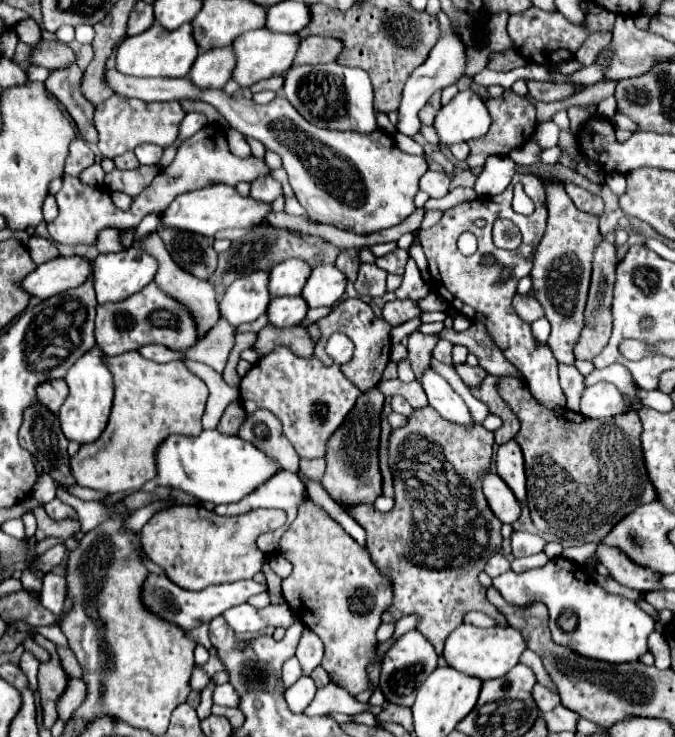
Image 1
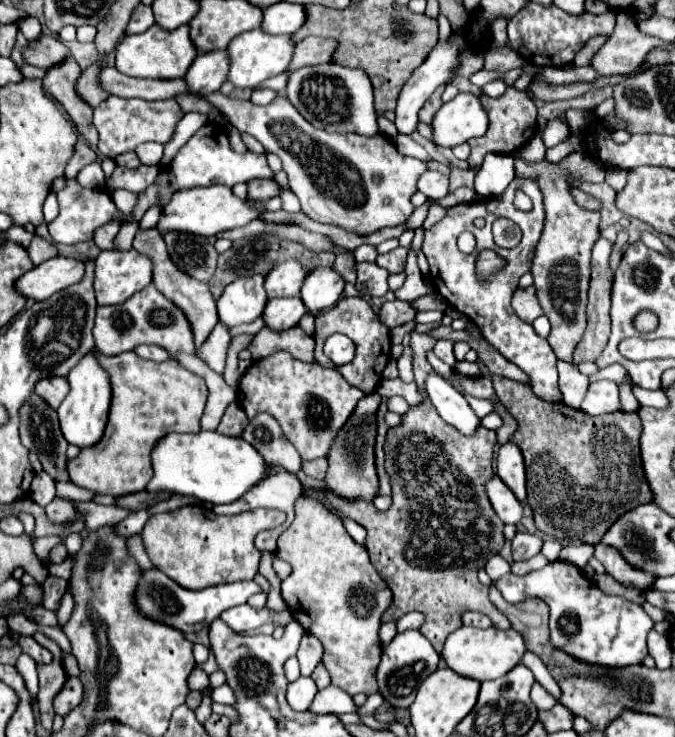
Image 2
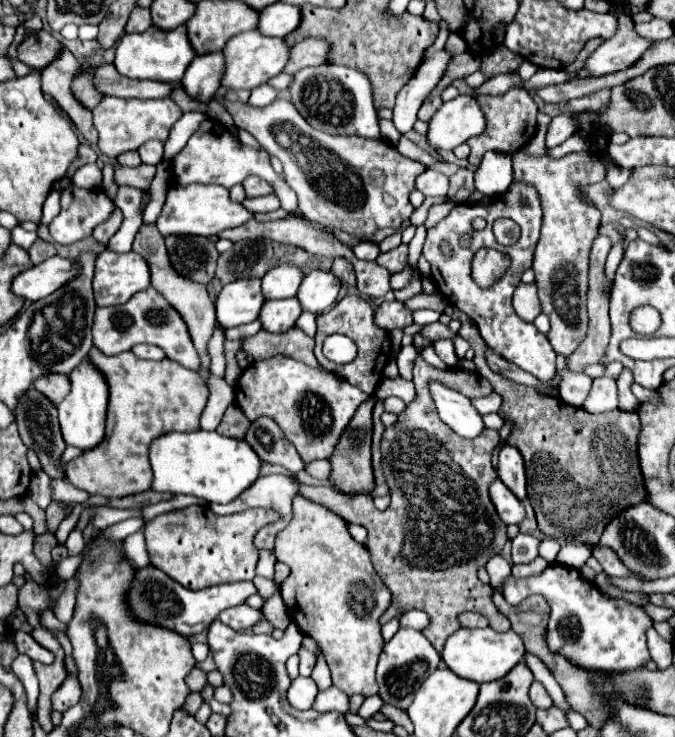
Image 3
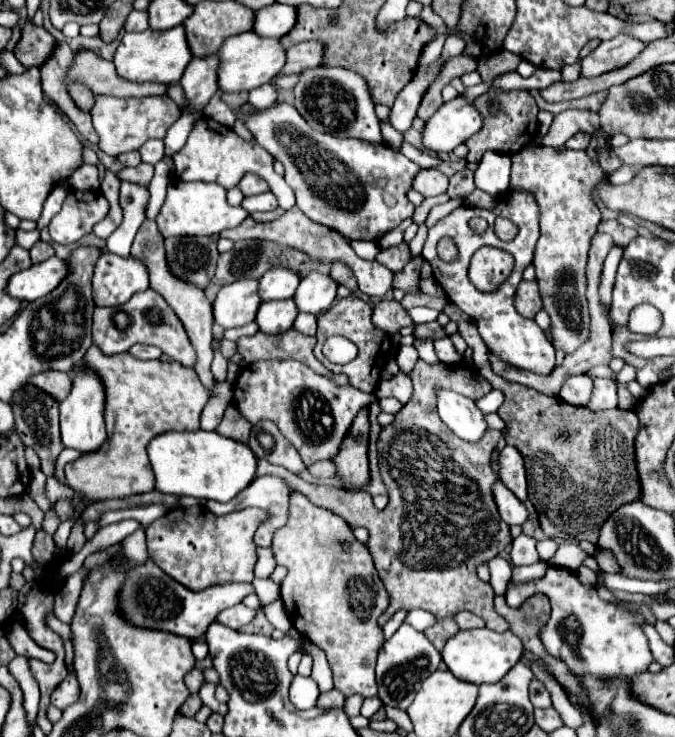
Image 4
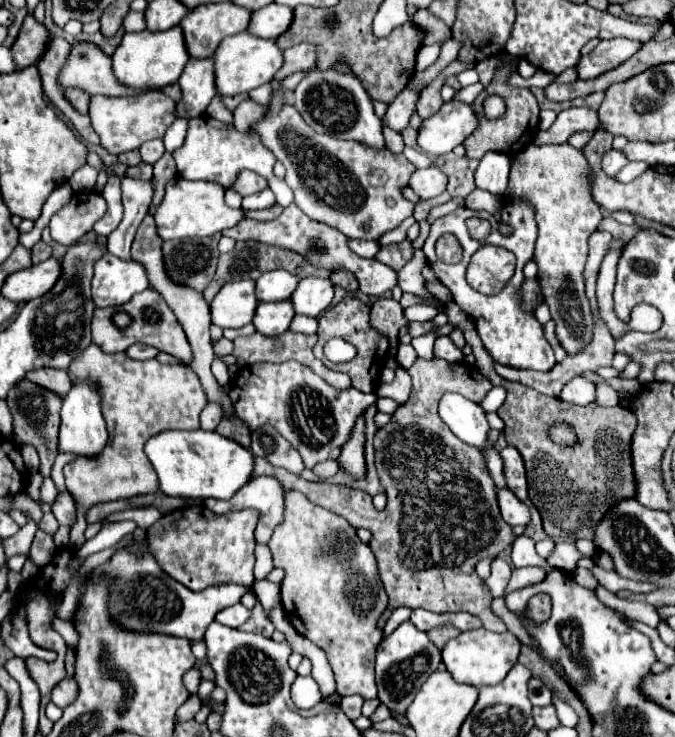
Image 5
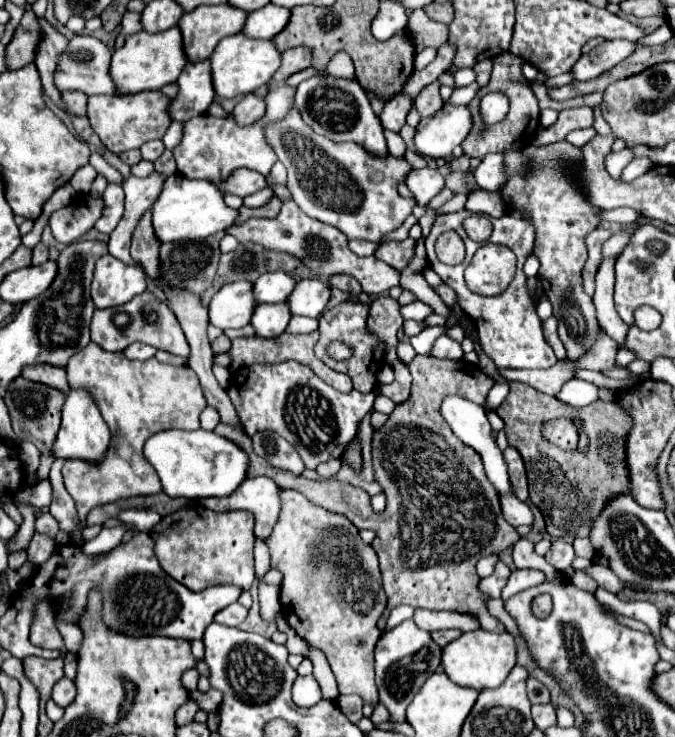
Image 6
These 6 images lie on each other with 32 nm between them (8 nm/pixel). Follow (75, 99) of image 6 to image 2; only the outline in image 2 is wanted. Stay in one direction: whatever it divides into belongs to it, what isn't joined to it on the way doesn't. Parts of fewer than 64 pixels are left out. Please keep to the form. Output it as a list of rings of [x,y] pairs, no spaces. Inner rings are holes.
[[[92,64],[88,66],[82,76],[78,78],[76,82],[76,92],[78,96],[90,106],[90,108],[96,108],[100,104],[100,100],[108,98],[108,92],[100,90],[98,88],[98,72],[100,72],[100,66],[98,64]]]

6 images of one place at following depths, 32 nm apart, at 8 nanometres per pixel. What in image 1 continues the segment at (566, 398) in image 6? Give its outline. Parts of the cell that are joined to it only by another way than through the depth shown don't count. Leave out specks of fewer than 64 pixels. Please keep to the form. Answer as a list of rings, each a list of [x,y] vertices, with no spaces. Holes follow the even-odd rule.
[[[558,364],[560,386],[566,396],[566,407],[574,412],[580,412],[580,398],[586,390],[584,376],[576,370],[576,366]]]

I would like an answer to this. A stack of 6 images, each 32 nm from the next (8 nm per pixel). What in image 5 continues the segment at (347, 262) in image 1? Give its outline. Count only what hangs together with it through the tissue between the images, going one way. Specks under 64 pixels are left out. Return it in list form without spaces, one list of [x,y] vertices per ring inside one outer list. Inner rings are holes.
[[[332,272],[330,280],[332,280],[334,286],[340,286],[340,288],[344,288],[350,294],[358,292],[358,282],[354,280],[354,276],[350,272]]]

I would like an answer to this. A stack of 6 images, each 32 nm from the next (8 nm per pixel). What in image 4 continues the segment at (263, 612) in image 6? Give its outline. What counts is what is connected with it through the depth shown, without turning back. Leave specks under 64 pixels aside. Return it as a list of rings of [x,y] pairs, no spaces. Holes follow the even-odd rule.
[[[254,578],[252,586],[254,586],[256,596],[260,598],[262,606],[268,606],[268,604],[272,604],[274,600],[278,600],[278,598],[280,598],[280,586],[278,586],[278,584],[274,584],[270,578],[266,578],[266,580]]]

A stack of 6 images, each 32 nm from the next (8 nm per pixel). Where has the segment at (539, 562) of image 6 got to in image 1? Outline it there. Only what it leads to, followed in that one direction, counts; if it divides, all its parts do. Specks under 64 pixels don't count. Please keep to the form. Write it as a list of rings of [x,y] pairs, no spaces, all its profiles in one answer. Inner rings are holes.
[[[514,532],[512,534],[512,554],[514,558],[522,558],[522,556],[532,556],[536,552],[540,552],[544,548],[544,538],[536,536],[536,534],[528,534],[528,532]]]

